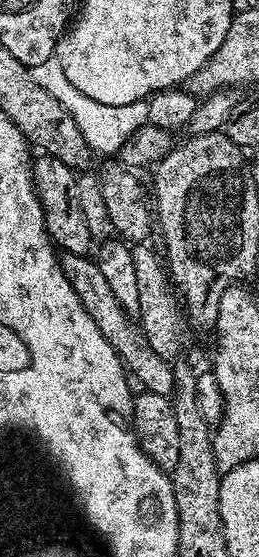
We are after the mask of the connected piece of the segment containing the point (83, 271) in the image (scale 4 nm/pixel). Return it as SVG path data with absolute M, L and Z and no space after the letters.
M60 255L60 267L66 273L66 279L70 285L74 285L74 293L78 293L78 301L82 301L82 309L94 317L94 325L102 329L102 337L110 341L110 345L120 355L121 361L131 378L136 379L145 391L153 391L159 395L171 396L173 389L172 369L173 364L164 359L150 347L150 341L146 341L144 330L133 316L126 314L118 297L110 290L106 277L102 274L99 262L88 255Z

